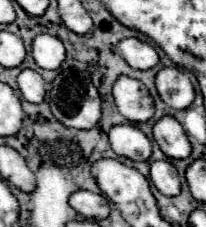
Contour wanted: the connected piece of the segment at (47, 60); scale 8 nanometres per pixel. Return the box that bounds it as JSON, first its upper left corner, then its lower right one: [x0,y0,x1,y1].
[32,33,66,69]

